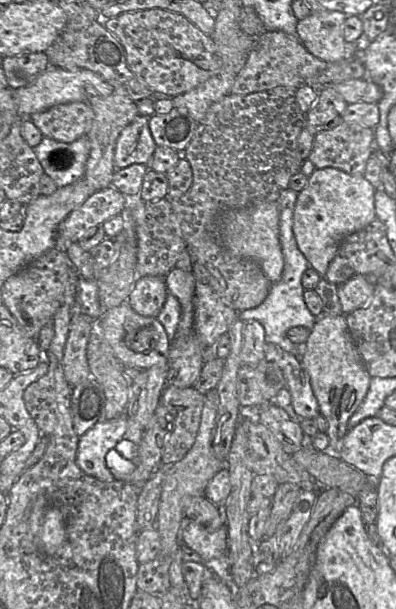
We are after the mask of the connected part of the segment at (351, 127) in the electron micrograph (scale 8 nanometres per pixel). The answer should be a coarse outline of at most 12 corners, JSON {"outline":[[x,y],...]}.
{"outline":[[341,122],[314,135],[316,169],[363,175],[374,129]]}

